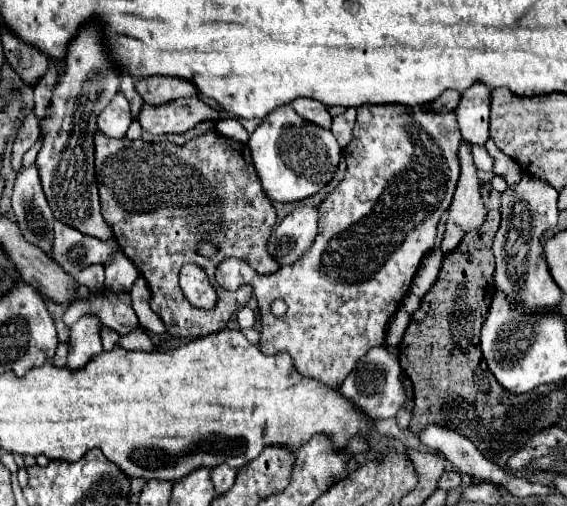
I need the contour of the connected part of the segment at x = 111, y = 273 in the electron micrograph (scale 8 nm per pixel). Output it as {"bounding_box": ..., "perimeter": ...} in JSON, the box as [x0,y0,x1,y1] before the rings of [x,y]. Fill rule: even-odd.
{"bounding_box":[105,251,139,291],"perimeter":[[[119,251],[111,255],[111,259],[105,263],[105,287],[111,291],[131,291],[133,283],[139,279],[137,267]]]}

